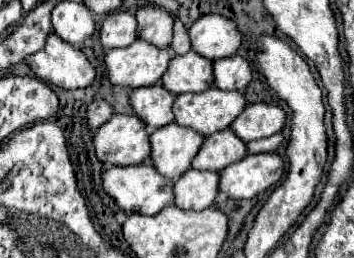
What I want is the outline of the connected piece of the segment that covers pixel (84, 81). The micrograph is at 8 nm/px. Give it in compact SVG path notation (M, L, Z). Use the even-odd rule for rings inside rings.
M49 35L45 49L27 57L31 71L53 87L81 89L95 81L95 67L85 57L85 53L57 37Z

